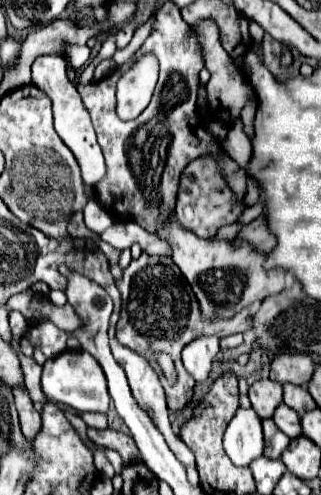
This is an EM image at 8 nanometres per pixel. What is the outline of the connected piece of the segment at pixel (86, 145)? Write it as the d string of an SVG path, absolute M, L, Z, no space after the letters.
M43 54L43 56L37 56L33 66L31 66L31 74L33 74L33 84L43 90L51 102L53 102L53 116L55 116L55 130L59 134L59 138L69 146L69 150L75 154L79 166L81 166L81 176L83 176L83 182L89 184L89 186L95 186L95 180L101 180L103 178L103 172L105 172L105 160L103 160L103 154L101 154L101 148L97 144L97 138L95 138L95 130L91 126L91 118L89 118L89 112L85 110L83 102L81 102L81 96L75 88L75 84L69 82L67 78L67 64L61 56L51 56L51 54Z

